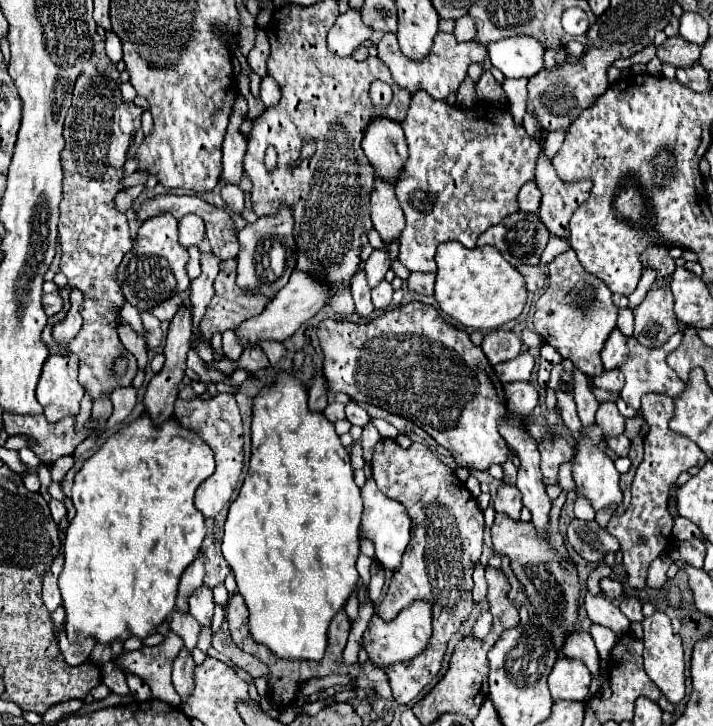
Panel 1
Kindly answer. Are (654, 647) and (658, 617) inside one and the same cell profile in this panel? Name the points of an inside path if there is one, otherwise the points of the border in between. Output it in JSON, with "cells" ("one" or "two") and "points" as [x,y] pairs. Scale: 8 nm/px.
{"cells":"one","points":[[659,642]]}

